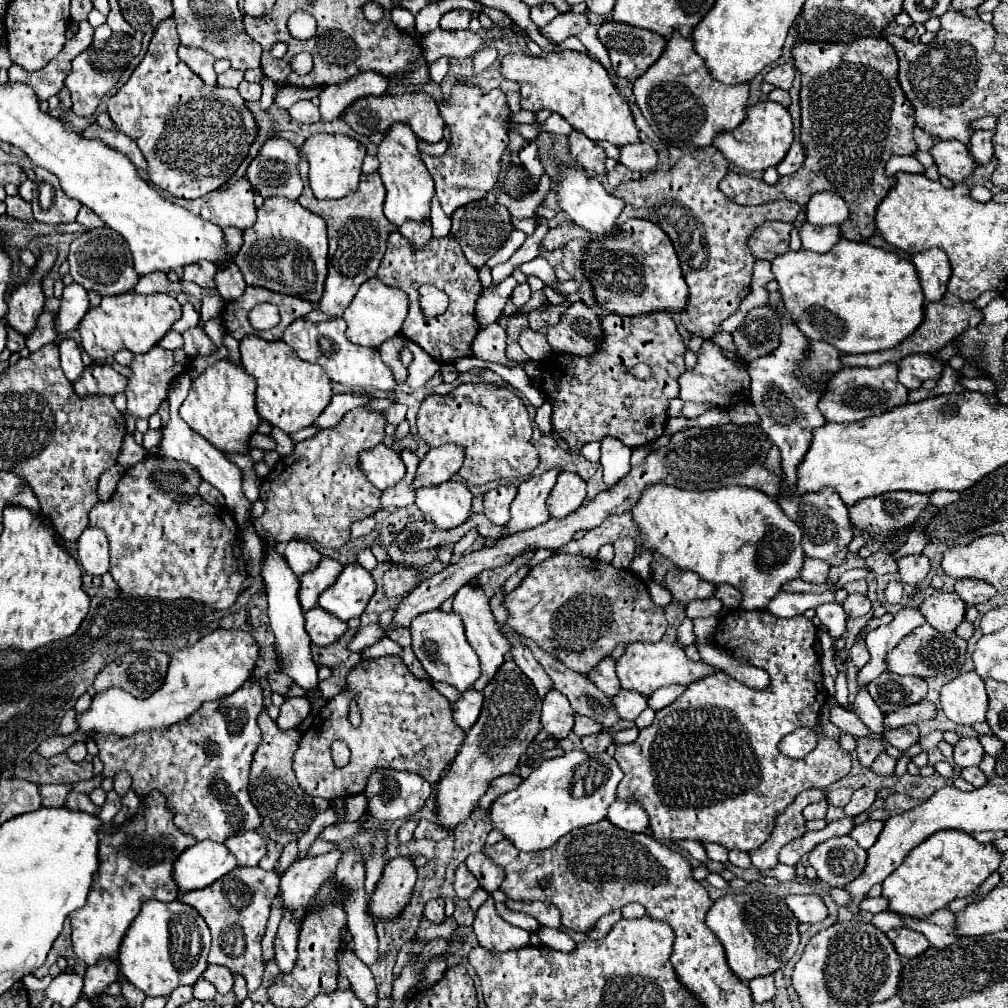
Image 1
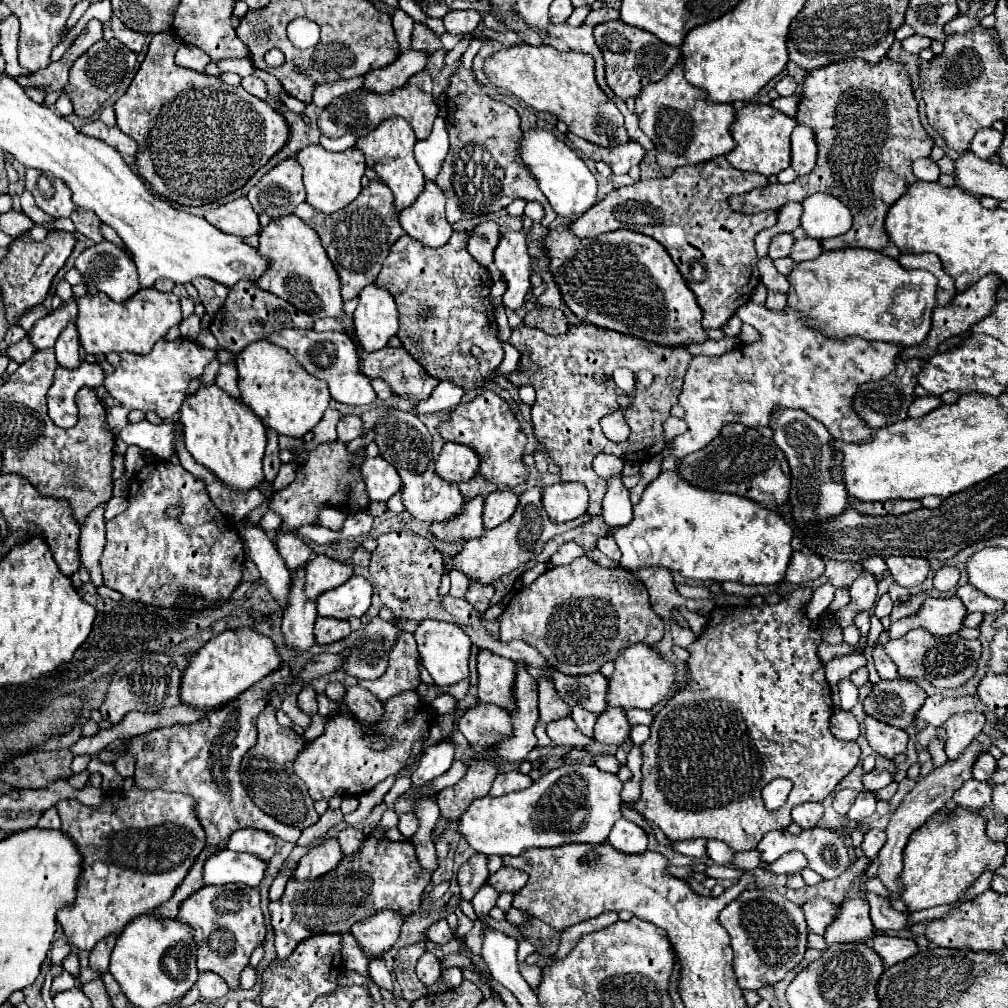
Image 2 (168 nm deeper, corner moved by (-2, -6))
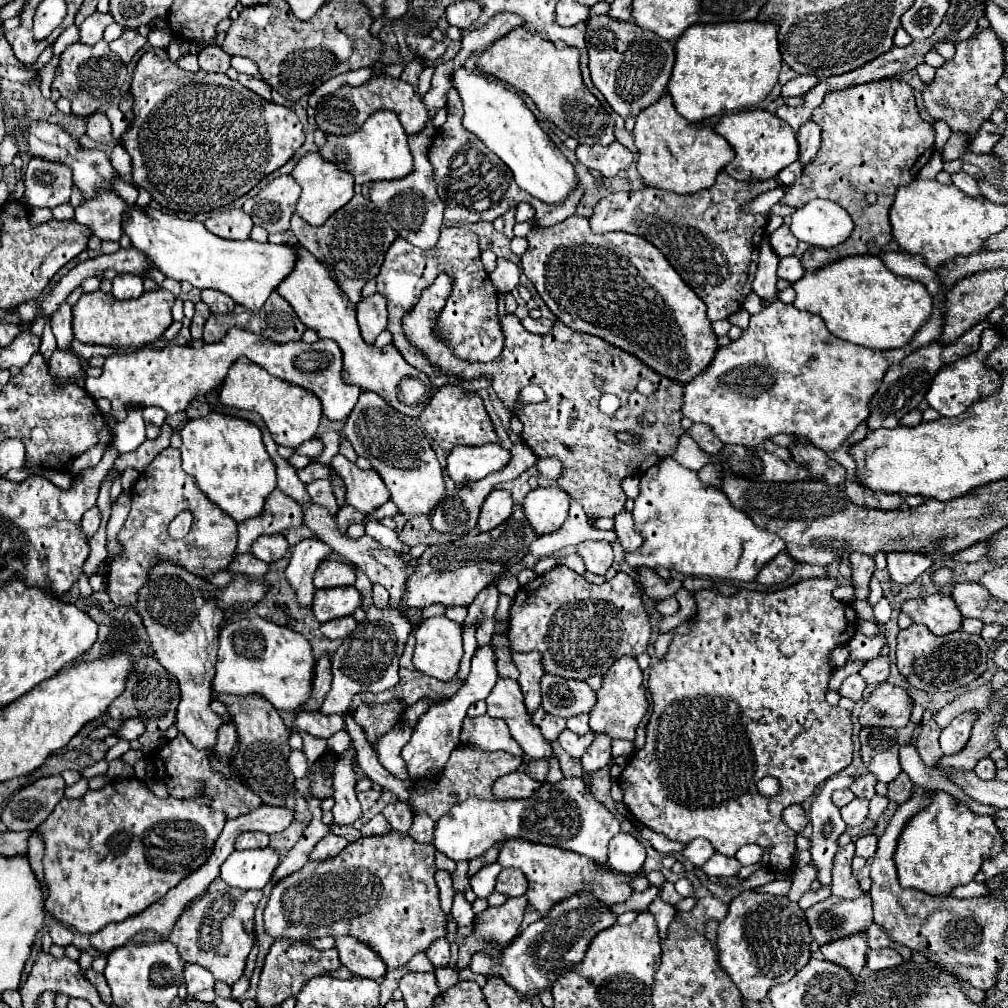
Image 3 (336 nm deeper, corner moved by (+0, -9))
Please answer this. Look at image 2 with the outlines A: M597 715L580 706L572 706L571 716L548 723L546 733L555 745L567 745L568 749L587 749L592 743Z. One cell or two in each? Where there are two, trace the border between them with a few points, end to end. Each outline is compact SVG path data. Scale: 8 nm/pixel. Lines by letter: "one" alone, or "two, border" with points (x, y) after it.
A: two, border (571, 716), (576, 726), (584, 734), (592, 738)

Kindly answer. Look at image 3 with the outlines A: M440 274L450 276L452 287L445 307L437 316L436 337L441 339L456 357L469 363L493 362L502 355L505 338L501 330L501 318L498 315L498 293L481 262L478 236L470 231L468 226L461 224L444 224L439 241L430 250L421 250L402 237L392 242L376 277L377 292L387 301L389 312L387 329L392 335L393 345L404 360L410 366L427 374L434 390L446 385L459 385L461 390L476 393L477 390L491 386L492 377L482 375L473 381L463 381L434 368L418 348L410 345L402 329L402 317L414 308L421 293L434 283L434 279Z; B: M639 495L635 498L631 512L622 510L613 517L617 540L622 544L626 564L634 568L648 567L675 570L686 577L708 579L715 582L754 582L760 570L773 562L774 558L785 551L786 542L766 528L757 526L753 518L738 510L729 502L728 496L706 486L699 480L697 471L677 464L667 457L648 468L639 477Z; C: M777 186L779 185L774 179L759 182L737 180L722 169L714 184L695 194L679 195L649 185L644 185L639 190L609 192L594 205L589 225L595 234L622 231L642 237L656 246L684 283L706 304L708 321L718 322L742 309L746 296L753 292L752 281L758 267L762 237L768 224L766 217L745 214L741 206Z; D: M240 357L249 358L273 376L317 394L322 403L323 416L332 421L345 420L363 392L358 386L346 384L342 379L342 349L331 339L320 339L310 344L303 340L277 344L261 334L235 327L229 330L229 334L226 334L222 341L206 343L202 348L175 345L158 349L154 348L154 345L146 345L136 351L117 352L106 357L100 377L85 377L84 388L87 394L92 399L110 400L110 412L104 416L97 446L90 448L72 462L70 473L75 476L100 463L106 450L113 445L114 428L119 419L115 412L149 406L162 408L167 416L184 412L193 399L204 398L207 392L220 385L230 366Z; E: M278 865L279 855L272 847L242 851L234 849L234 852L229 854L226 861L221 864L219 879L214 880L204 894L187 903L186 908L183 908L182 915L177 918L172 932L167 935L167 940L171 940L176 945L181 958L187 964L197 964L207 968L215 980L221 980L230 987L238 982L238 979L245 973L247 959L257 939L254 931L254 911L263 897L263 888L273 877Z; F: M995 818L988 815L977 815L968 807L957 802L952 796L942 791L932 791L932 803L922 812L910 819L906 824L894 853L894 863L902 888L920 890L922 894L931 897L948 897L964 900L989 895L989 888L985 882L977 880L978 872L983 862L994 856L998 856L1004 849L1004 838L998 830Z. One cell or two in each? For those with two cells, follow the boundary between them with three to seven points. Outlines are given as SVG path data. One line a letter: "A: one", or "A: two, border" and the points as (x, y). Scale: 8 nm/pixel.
A: one
B: two, border (631, 511), (633, 529), (642, 538), (642, 543), (635, 549), (625, 551)
C: one
D: one
E: two, border (219, 879), (234, 887), (262, 890)
F: two, border (976, 878), (965, 884), (958, 885), (950, 895)

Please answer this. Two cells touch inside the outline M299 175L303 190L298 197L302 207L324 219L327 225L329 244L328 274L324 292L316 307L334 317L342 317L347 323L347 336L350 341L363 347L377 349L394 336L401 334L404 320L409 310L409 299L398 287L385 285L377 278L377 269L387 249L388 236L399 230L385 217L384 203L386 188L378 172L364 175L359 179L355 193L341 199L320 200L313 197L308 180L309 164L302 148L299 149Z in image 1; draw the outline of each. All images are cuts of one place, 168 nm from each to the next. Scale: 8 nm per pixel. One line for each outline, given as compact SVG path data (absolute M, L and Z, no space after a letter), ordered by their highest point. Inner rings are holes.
M302 148L299 149L299 157L299 175L303 182L303 190L297 200L302 207L309 208L312 213L322 217L327 225L328 274L321 301L316 307L326 315L341 317L362 284L377 278L377 269L387 249L388 236L393 231L399 230L399 227L385 217L383 207L386 188L378 172L373 175L362 174L358 189L351 195L335 200L320 200L313 197L311 192L308 180L309 164Z
M375 278L362 284L341 317L346 320L347 336L350 341L356 345L377 349L384 341L401 334L408 310L409 299L402 289L385 285Z

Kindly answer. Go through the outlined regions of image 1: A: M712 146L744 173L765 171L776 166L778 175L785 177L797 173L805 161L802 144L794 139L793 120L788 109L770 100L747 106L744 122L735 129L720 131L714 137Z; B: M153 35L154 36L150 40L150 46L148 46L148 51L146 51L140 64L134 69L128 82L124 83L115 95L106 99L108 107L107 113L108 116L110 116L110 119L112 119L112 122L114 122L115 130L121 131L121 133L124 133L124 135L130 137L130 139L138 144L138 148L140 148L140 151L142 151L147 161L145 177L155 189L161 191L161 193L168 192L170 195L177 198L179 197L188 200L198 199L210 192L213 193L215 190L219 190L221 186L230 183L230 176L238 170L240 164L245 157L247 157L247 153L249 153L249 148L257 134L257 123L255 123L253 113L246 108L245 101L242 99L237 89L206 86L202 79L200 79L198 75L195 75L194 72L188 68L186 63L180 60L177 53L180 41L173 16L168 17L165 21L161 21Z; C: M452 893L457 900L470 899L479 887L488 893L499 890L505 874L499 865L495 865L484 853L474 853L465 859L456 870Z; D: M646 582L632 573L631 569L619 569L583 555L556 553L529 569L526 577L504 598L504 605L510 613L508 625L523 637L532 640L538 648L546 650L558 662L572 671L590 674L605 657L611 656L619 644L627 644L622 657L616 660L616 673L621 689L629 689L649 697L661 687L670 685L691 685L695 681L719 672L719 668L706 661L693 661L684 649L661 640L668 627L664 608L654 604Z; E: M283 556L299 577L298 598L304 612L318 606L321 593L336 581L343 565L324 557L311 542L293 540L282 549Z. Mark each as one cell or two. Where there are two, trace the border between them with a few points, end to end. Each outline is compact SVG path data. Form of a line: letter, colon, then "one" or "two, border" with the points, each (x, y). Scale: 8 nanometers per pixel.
A: two, border (794, 142), (785, 154), (777, 166)
B: one
C: two, border (465, 863), (465, 866), (480, 886)
D: two, border (660, 640), (655, 642), (634, 641), (627, 644)
E: two, border (322, 556), (314, 568), (299, 577)

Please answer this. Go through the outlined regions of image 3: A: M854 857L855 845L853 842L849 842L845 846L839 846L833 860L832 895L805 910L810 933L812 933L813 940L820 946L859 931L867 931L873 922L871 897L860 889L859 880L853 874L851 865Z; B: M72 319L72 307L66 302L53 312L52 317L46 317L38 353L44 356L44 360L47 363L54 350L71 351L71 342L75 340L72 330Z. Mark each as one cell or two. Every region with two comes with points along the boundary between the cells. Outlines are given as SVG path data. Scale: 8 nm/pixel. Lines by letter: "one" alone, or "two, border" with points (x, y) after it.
A: two, border (832, 895), (840, 898), (854, 898), (865, 895)
B: two, border (51, 317), (50, 328), (55, 337), (57, 348)

